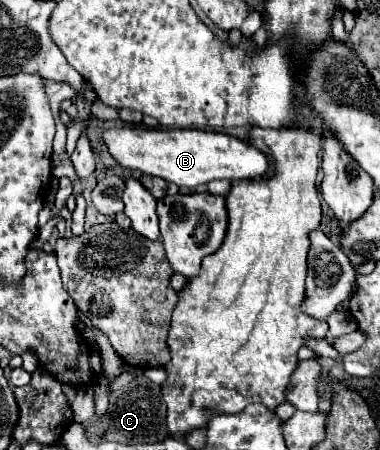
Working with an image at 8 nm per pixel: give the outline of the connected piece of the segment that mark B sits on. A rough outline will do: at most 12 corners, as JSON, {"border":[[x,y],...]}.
{"border":[[110,128],[110,156],[176,186],[264,178],[268,160],[222,132]]}

